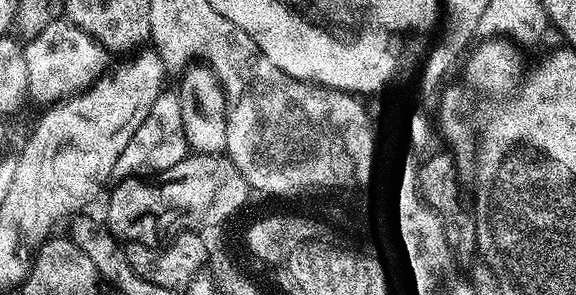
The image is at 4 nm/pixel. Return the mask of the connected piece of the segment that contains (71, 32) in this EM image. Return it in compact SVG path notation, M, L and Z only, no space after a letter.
M67 18L50 22L42 34L24 44L24 52L29 79L28 95L32 100L42 100L46 106L84 91L88 85L100 79L109 67L108 49Z

